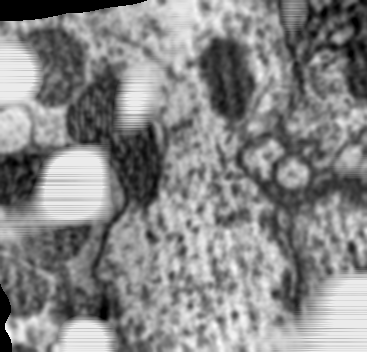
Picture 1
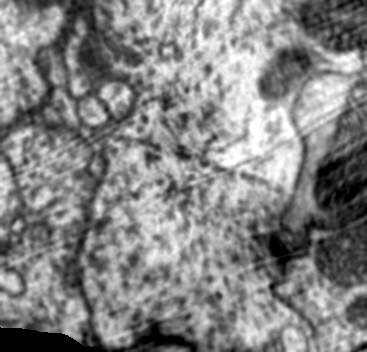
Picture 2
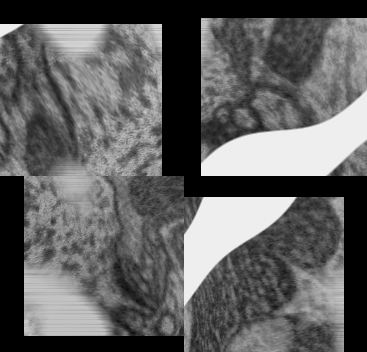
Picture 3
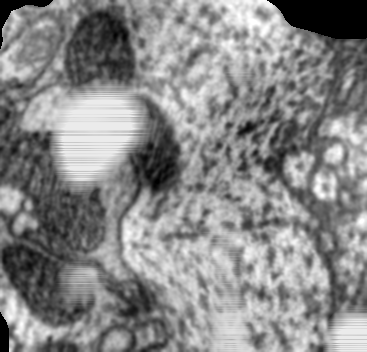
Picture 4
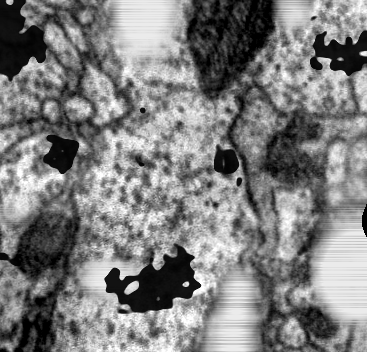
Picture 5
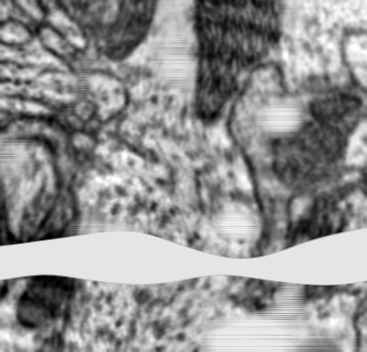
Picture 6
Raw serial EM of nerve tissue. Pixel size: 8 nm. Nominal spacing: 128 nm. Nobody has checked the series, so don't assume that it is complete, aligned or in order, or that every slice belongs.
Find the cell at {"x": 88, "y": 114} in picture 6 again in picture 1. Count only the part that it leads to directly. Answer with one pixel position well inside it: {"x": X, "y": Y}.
{"x": 291, "y": 175}

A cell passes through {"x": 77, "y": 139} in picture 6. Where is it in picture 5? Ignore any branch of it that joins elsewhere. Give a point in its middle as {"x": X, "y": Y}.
{"x": 83, "y": 148}

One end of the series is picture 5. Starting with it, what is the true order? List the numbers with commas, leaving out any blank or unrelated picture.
5, 6, 3, 1, 4, 2

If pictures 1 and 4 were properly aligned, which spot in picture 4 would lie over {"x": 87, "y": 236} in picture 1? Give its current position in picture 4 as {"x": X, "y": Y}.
{"x": 107, "y": 229}

